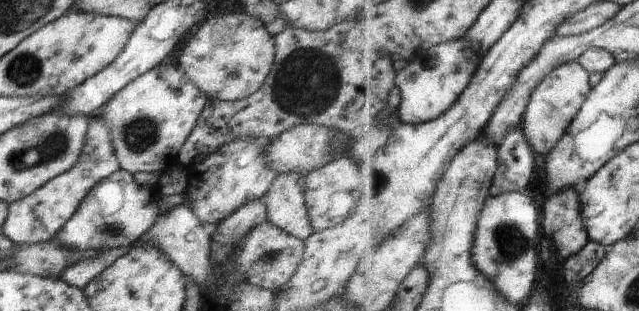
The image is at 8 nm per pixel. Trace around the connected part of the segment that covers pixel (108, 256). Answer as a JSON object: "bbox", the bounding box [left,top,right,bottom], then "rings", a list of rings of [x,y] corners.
{"bbox":[60,244,134,290],"rings":[[[134,244],[130,245],[130,247],[119,247],[112,248],[109,250],[101,251],[100,253],[91,253],[87,255],[81,262],[73,263],[69,265],[60,276],[62,281],[65,281],[68,285],[76,286],[81,290],[84,289],[85,285],[88,285],[90,281],[94,278],[98,278],[98,274],[102,273],[108,266],[111,266],[116,259],[120,256],[123,256]]]}

